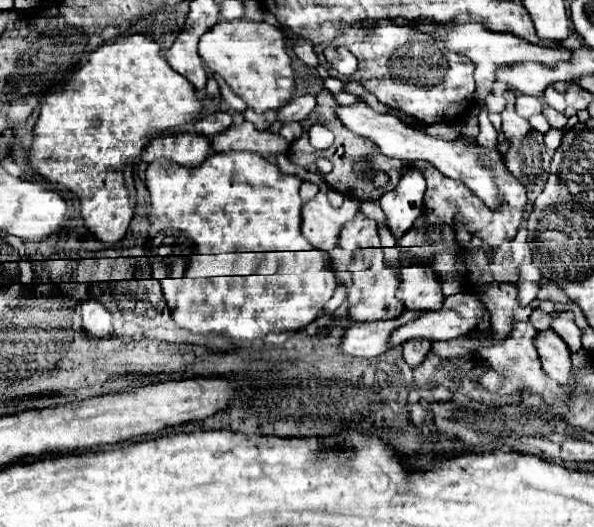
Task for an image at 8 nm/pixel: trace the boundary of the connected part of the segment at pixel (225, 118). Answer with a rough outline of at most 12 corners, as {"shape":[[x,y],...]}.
{"shape":[[227,111],[211,113],[195,123],[195,131],[213,137],[229,129],[231,115]]}

